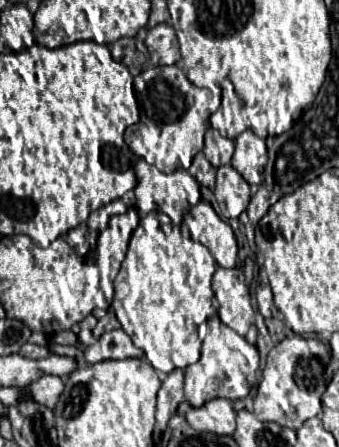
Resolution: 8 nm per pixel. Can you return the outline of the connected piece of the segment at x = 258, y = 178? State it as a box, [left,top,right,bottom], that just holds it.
[232,131,268,185]

